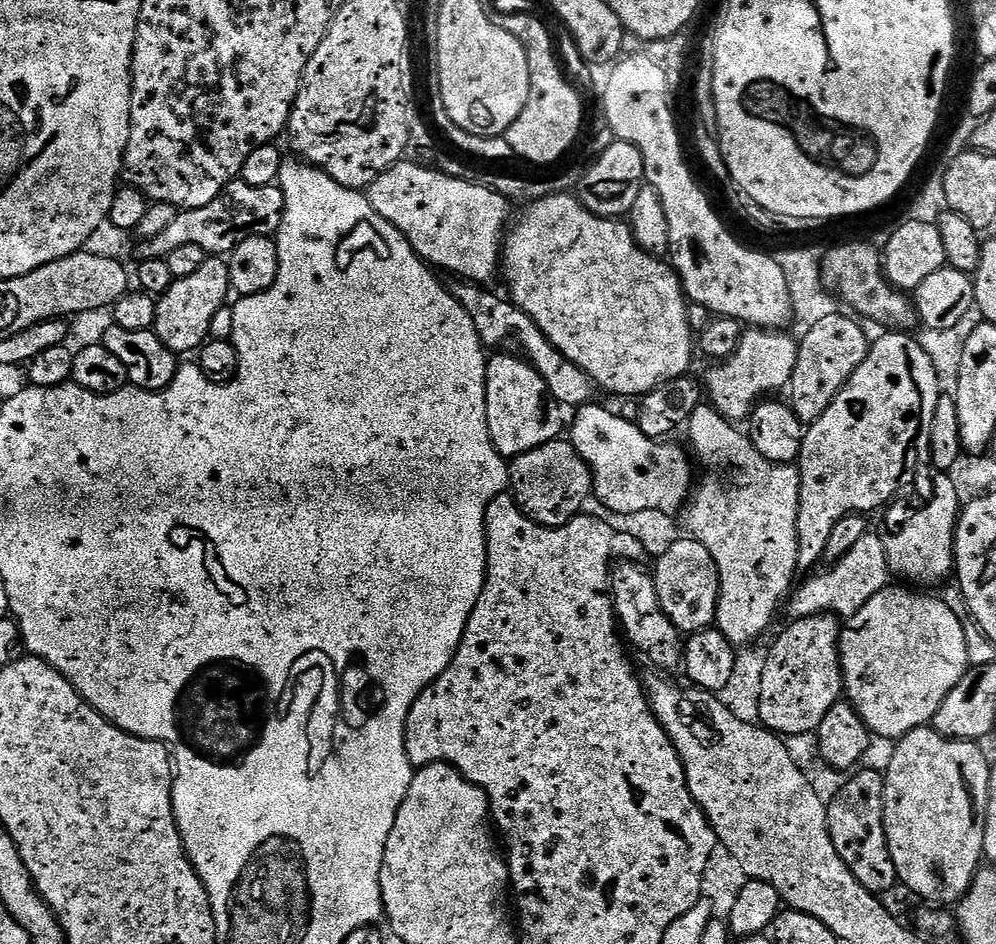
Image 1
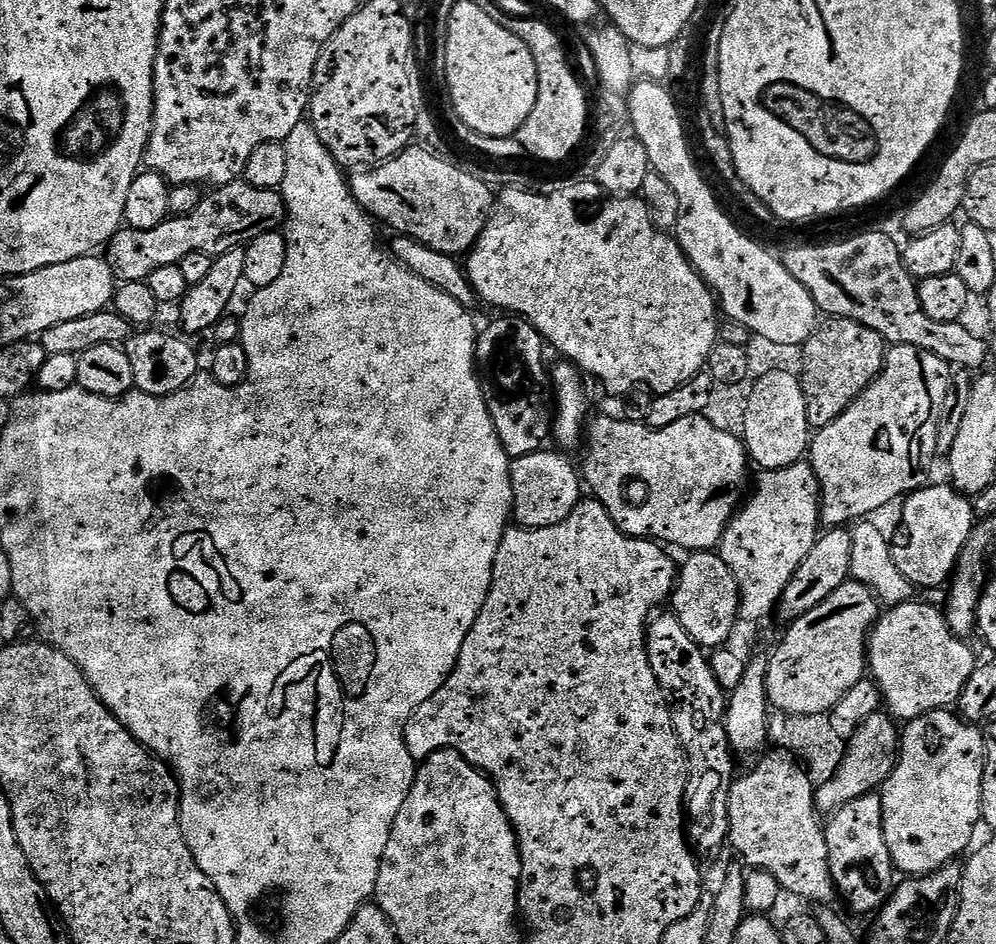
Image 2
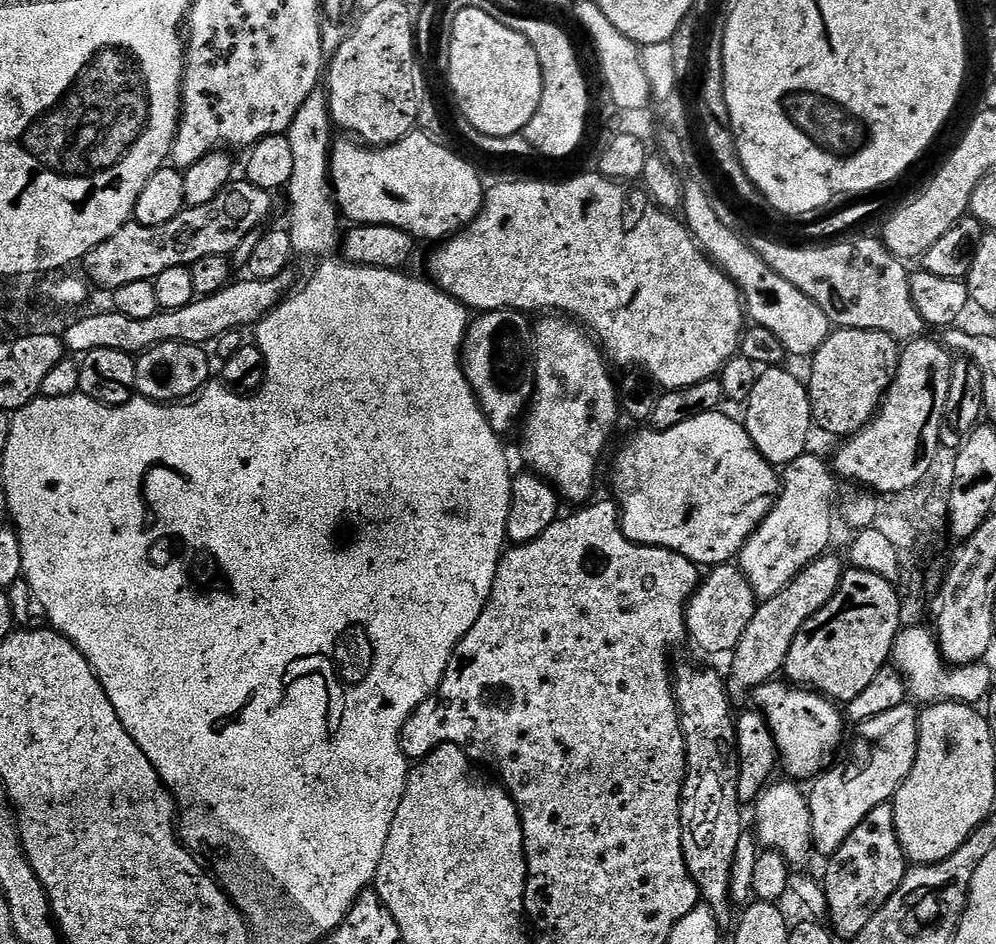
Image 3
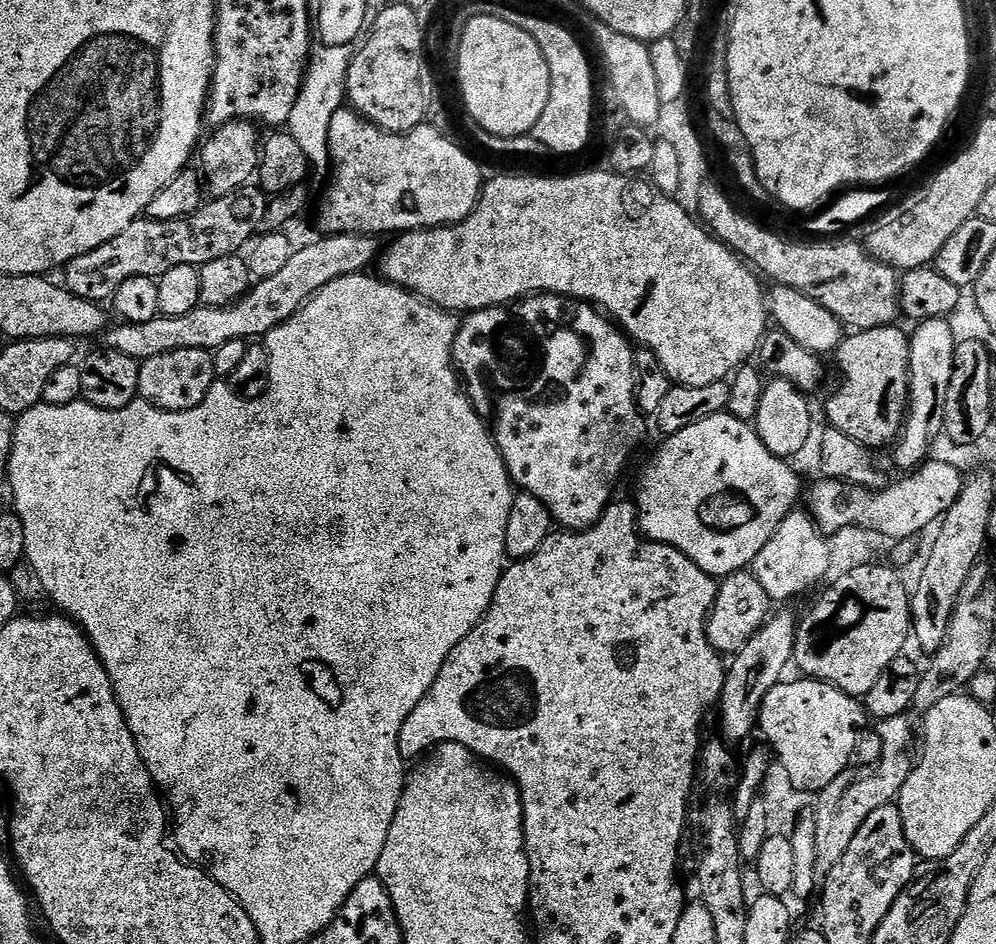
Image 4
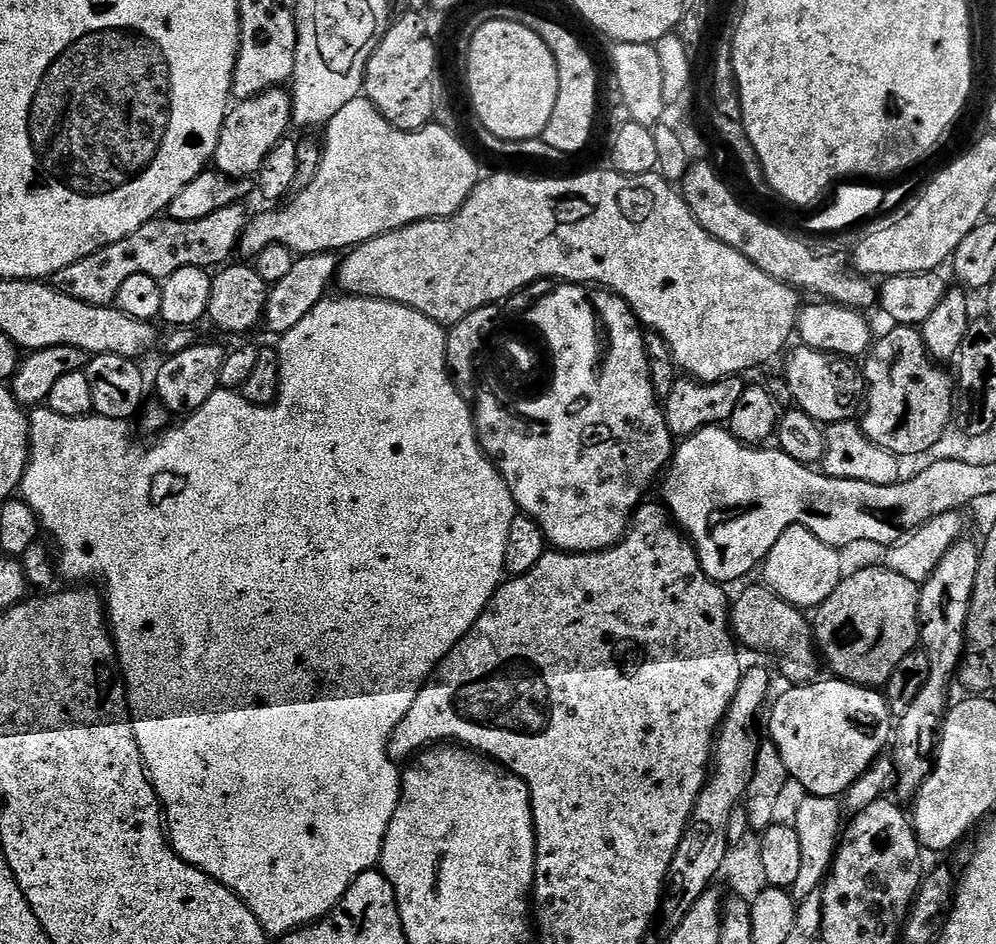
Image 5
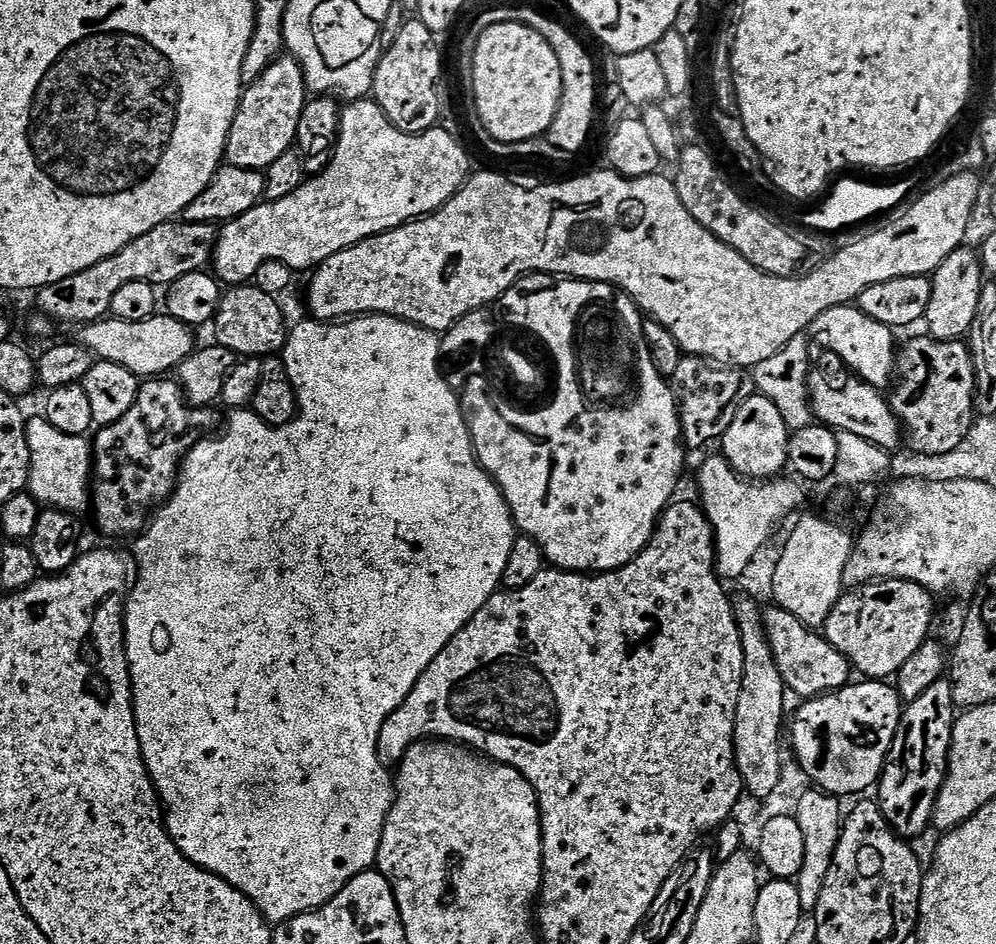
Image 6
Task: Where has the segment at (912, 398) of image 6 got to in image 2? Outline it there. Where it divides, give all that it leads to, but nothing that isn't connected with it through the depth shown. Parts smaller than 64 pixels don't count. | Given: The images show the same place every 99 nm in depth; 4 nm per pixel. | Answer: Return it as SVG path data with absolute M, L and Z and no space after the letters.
M828 318L817 327L813 336L804 343L800 354L798 375L802 390L806 394L808 423L817 430L826 427L831 420L838 418L845 412L860 397L862 390L866 390L866 386L870 386L870 382L874 382L874 378L878 378L878 374L884 371L886 342L878 333L870 330L870 326L862 326L853 320Z

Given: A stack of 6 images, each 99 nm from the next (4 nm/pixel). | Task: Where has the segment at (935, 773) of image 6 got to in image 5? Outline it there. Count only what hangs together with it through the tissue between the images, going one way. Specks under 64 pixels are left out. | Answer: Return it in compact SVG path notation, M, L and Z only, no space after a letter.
M961 538L950 546L950 550L944 552L942 562L929 574L927 580L920 585L920 601L918 602L918 622L920 623L920 643L919 647L926 654L930 662L930 678L926 686L914 698L914 702L905 712L899 716L894 724L894 748L896 750L890 754L890 759L896 766L894 777L894 792L901 801L915 801L916 792L926 782L926 778L932 773L932 765L936 758L936 745L940 738L940 725L944 722L944 717L948 714L950 699L948 700L948 687L952 680L957 679L960 671L960 661L964 655L964 631L968 621L968 611L972 601L972 591L974 590L974 578L978 574L978 562L980 561L980 550L977 541Z

